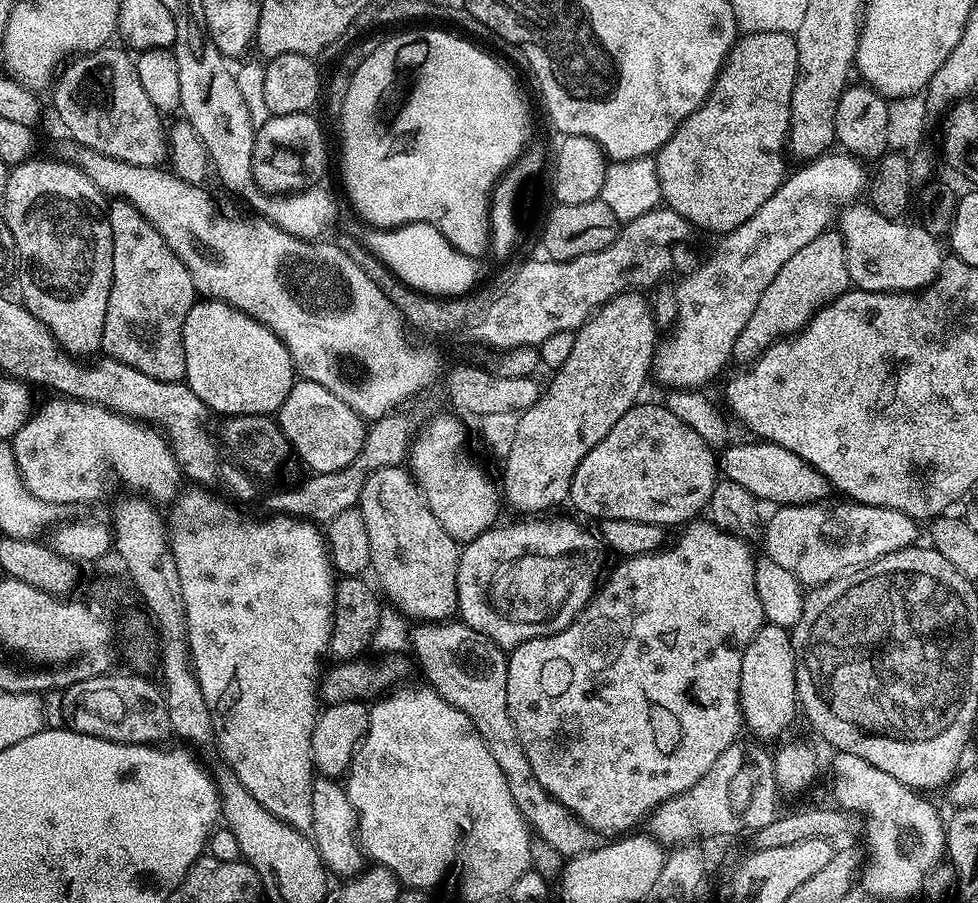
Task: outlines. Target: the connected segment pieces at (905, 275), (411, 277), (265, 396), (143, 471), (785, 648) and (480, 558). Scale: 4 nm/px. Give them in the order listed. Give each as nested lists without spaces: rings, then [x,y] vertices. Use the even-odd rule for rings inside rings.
[[[852,202],[840,216],[838,231],[844,240],[848,279],[861,292],[912,292],[924,288],[940,275],[942,255],[941,241],[929,234],[923,226],[916,224],[900,224],[899,219],[891,220],[875,212],[867,203]]]
[[[348,208],[337,213],[337,221],[344,234],[360,242],[363,248],[389,268],[399,282],[413,291],[435,297],[460,297],[471,293],[477,287],[477,280],[486,274],[483,259],[462,254],[429,223],[404,224],[394,229],[375,228],[365,224]]]
[[[197,299],[190,314],[186,314],[184,349],[184,380],[188,388],[202,398],[209,410],[222,412],[228,418],[279,413],[286,394],[290,394],[298,379],[283,339],[265,324],[221,300]]]
[[[52,399],[56,400],[41,408],[39,405],[10,441],[24,485],[40,500],[57,506],[96,500],[104,488],[108,468],[113,468],[126,483],[149,492],[153,501],[168,502],[177,495],[182,469],[157,429],[98,404]]]
[[[765,623],[754,634],[750,646],[742,654],[740,675],[740,715],[748,728],[761,741],[780,736],[798,716],[796,699],[796,659],[792,649],[792,633],[782,626]]]
[[[528,518],[525,524],[508,524],[505,528],[501,526],[493,526],[488,531],[483,532],[478,538],[467,541],[460,550],[460,565],[458,566],[458,616],[463,623],[469,624],[474,630],[478,630],[478,634],[486,634],[486,638],[490,638],[502,649],[511,650],[517,648],[522,642],[533,640],[534,638],[542,638],[549,636],[555,632],[560,632],[566,626],[570,626],[575,622],[578,615],[588,601],[592,599],[597,591],[598,585],[602,580],[602,572],[600,576],[600,563],[603,562],[604,556],[600,553],[602,549],[602,541],[595,531],[592,532],[588,528],[583,528],[579,524],[581,521],[576,520],[542,520],[546,518]]]

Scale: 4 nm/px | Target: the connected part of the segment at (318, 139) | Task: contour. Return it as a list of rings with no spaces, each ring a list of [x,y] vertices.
[[[299,112],[285,116],[270,116],[263,125],[255,129],[253,142],[253,176],[257,186],[266,193],[291,194],[305,192],[317,187],[328,164],[328,148],[324,145],[324,132],[315,120],[315,115]]]

